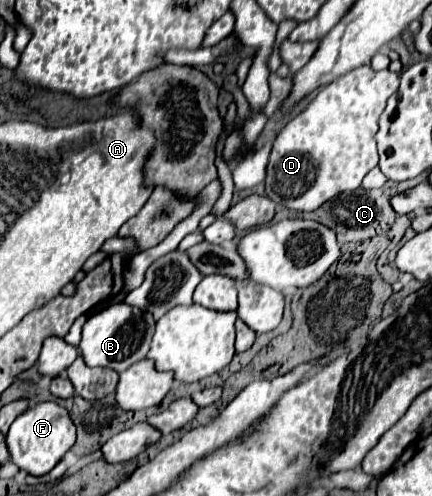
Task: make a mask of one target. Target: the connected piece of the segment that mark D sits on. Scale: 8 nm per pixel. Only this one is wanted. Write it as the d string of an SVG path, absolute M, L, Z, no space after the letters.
M362 65L320 89L316 97L308 103L308 107L296 117L292 117L278 133L268 161L266 195L276 205L286 205L296 211L314 211L338 193L358 189L364 175L378 165L378 149L374 141L378 133L378 117L386 109L386 101L392 93L396 93L398 85L400 73L394 73L390 69L374 71L370 65Z

